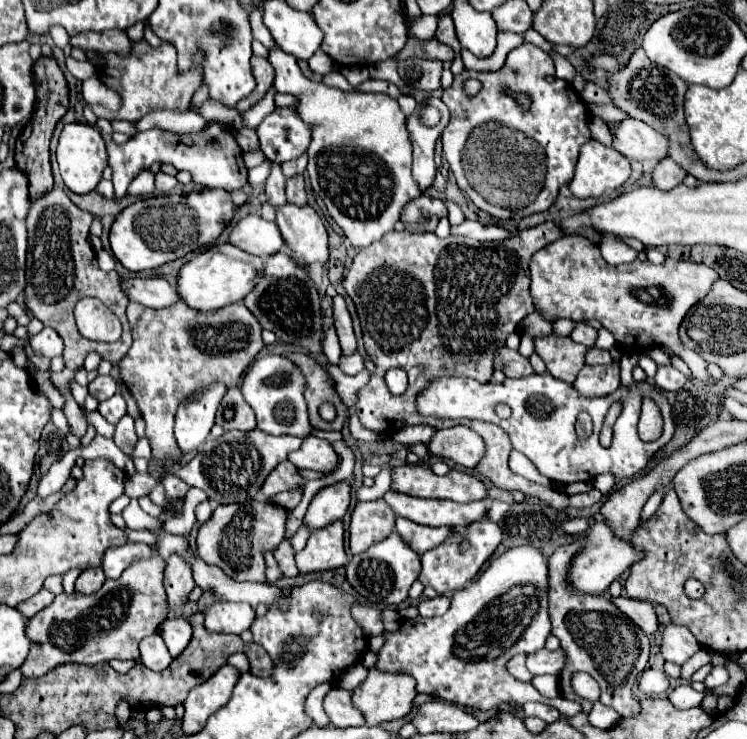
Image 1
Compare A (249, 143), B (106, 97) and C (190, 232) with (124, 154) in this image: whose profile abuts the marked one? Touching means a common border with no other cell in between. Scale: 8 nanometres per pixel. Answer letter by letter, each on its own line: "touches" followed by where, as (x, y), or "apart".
A: touches (236, 140)
B: apart
C: touches (214, 188)

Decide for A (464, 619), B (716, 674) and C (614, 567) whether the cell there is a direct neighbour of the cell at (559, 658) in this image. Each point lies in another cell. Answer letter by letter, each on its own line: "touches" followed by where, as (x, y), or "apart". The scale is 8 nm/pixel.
A: touches (535, 650)
B: apart
C: apart

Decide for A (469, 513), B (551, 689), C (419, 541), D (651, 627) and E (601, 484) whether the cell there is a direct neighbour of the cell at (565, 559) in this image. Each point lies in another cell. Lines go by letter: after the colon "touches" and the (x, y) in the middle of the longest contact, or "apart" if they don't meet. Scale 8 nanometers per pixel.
A: apart
B: touches (559, 686)
C: apart
D: touches (624, 613)
E: apart

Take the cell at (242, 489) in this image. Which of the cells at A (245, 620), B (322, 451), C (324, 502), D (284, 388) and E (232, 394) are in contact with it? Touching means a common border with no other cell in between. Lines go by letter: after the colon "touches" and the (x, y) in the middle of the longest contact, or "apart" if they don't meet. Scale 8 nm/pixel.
A: apart
B: touches (294, 450)
C: apart
D: touches (279, 434)
E: touches (239, 429)

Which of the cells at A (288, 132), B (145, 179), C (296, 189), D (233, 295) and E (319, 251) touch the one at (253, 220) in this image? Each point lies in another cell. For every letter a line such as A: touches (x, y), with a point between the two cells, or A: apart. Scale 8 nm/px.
A: apart
B: apart
C: apart
D: touches (244, 250)
E: touches (280, 233)

